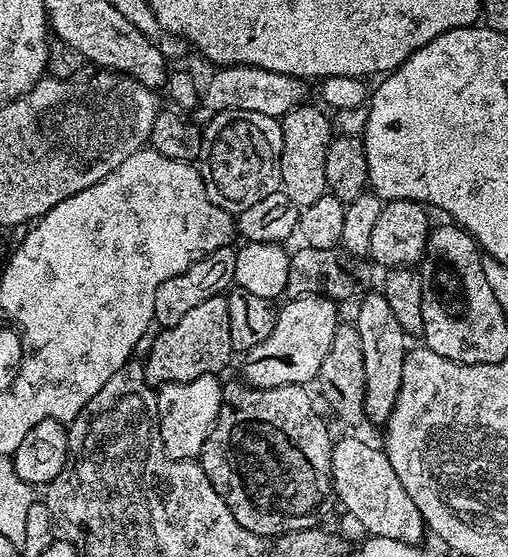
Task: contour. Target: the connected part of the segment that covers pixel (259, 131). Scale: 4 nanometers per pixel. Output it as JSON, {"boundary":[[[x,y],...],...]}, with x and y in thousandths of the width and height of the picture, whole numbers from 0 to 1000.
{"boundary":[[[449,196],[437,203],[421,203],[409,212],[411,219],[402,219],[396,235],[396,280],[392,284],[392,309],[407,350],[415,357],[415,364],[423,364],[435,375],[447,377],[449,382],[461,386],[472,384],[474,377],[494,372],[502,364],[510,364],[510,357],[526,357],[526,350],[547,345],[553,338],[553,280],[557,278],[557,235],[553,233],[553,219],[533,206],[510,206],[510,199],[470,199],[469,196]]]}

